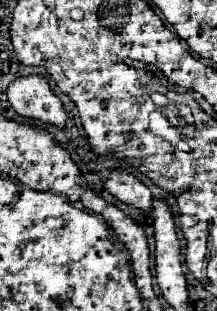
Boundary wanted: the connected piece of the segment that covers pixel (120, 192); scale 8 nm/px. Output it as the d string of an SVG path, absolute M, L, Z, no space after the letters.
M111 169L109 179L105 181L105 189L123 203L139 207L147 211L151 207L151 191L125 169Z

